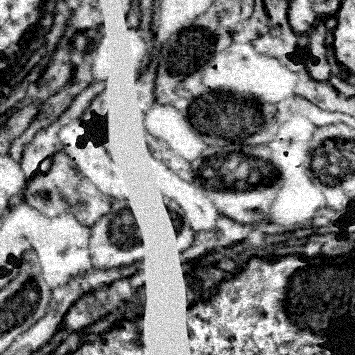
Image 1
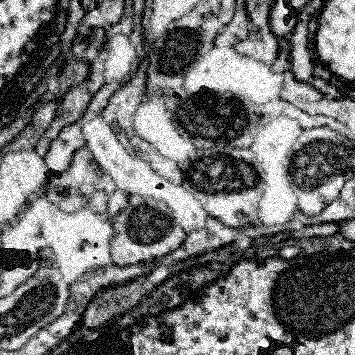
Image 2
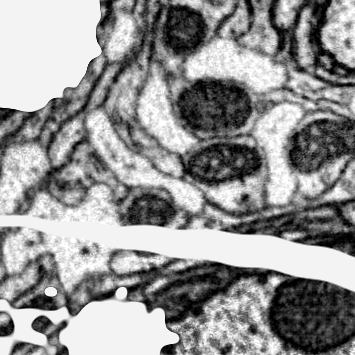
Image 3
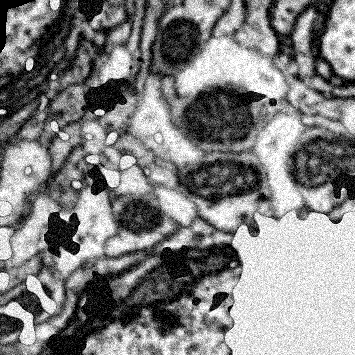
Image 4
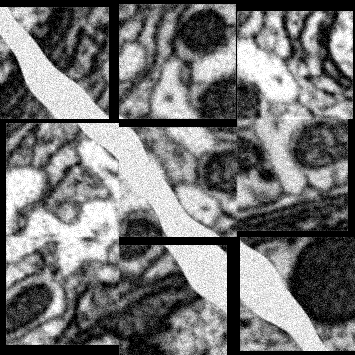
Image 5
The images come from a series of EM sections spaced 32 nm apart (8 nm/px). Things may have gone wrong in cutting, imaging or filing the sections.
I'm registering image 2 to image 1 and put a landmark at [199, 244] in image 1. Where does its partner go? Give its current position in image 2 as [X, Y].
[190, 246]

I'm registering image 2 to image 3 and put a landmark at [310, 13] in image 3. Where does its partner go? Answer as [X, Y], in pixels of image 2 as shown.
[310, 17]

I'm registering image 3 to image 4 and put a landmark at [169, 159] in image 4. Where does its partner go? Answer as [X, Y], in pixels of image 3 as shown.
[173, 147]

